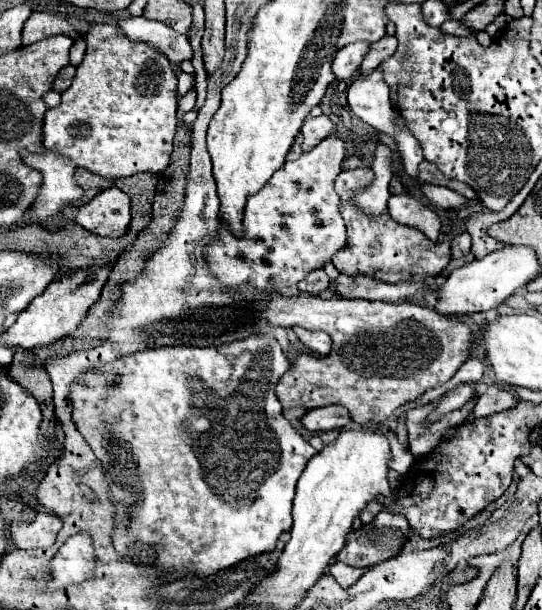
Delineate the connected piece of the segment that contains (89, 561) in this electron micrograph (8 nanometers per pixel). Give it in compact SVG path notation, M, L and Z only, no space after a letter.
M78 531L70 539L66 539L66 543L58 549L54 559L50 559L50 575L52 575L52 579L48 581L48 585L54 591L62 589L62 587L68 587L68 585L80 585L80 583L94 577L94 567L96 567L96 553L94 553L92 537L86 535L84 531Z

